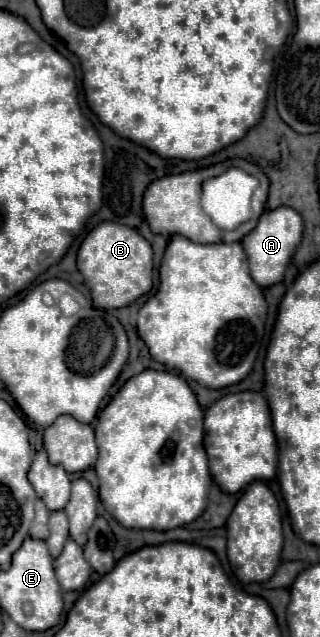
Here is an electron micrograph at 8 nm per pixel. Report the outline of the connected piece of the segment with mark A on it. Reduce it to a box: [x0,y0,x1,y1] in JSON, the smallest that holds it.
[242,206,302,288]

